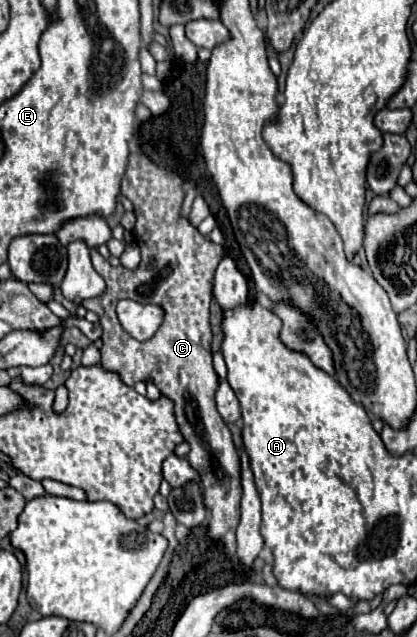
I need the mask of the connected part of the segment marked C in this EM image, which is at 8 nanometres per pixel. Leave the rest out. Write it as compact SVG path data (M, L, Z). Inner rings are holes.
M131 152L129 166L121 182L121 194L127 196L135 208L137 222L133 232L137 230L135 240L141 248L141 264L135 270L97 268L107 284L107 290L93 300L83 300L81 306L93 310L103 326L103 368L119 372L121 380L129 386L137 380L151 380L163 396L173 400L179 432L191 446L187 460L201 476L205 506L211 510L209 536L219 540L227 556L233 556L235 530L241 516L241 466L231 432L215 406L219 378L211 364L209 328L213 272L221 260L223 248L211 244L209 238L199 234L199 230L189 224L189 218L181 214L185 190L177 168L159 166L145 154ZM123 298L141 304L153 302L163 308L165 318L151 340L139 342L123 330L115 314L115 306Z

